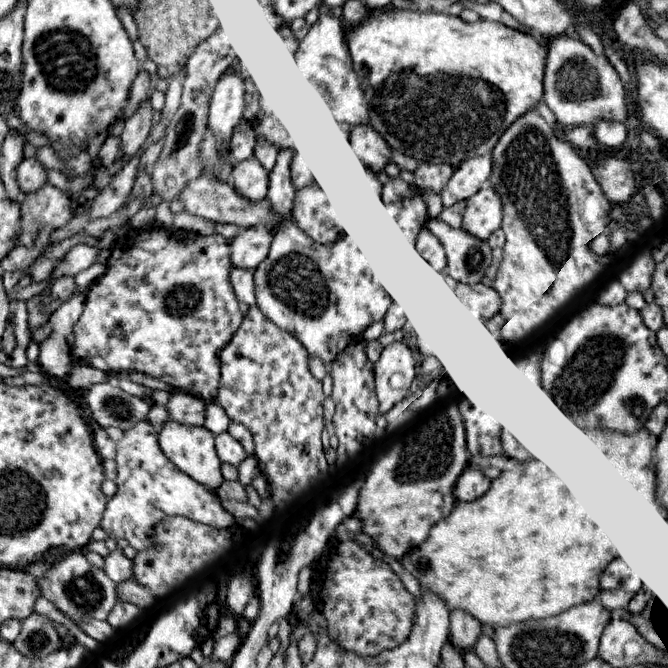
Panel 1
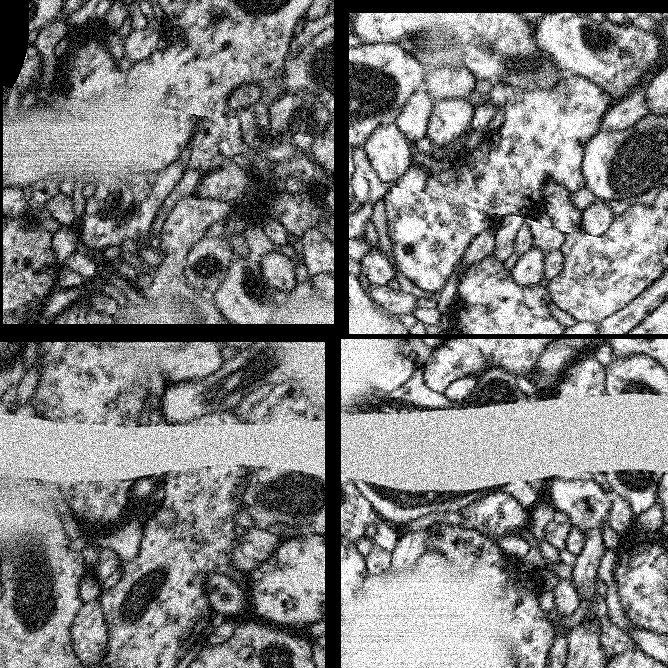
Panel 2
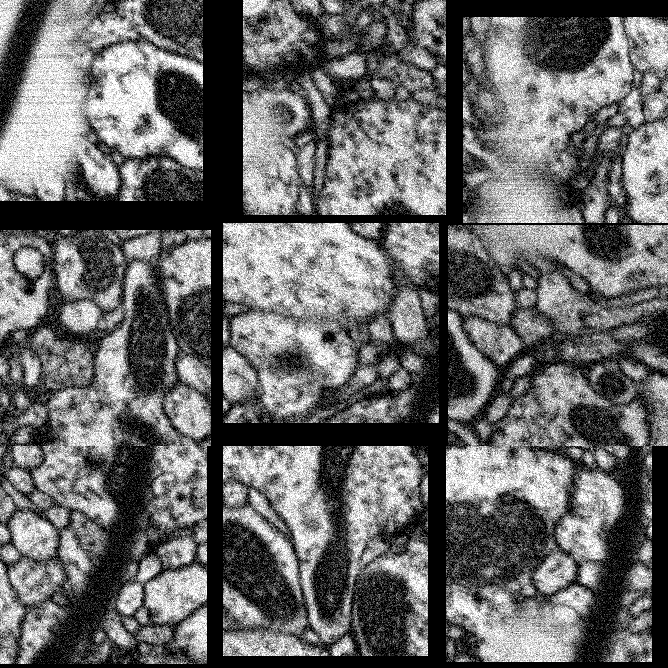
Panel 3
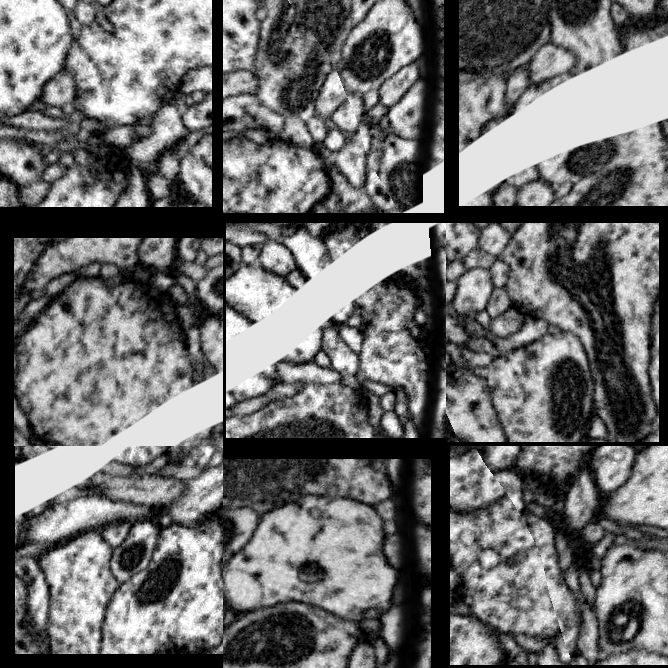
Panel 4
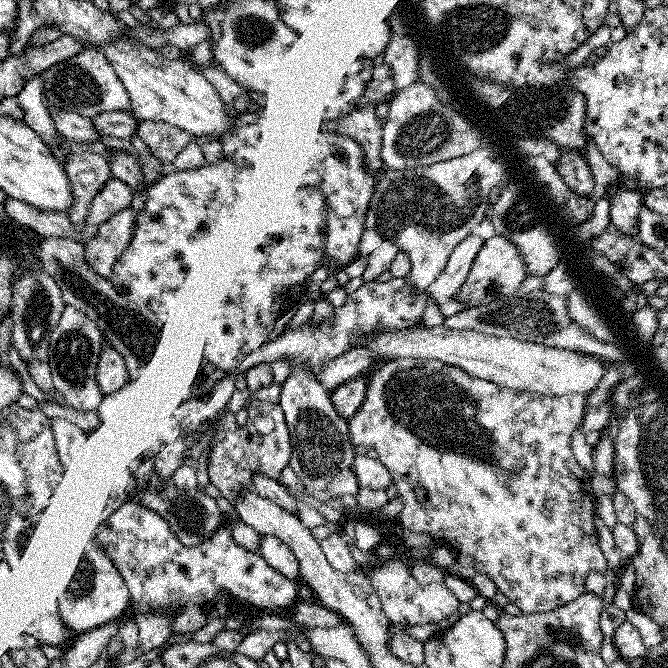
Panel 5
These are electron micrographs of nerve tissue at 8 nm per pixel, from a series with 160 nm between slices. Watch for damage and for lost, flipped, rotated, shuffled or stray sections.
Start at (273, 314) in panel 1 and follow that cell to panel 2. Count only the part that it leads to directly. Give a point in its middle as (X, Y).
(432, 214)

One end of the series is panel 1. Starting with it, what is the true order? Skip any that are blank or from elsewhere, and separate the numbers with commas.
1, 3, 4, 2, 5

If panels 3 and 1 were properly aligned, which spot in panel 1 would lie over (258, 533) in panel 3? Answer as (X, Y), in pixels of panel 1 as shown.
(588, 321)

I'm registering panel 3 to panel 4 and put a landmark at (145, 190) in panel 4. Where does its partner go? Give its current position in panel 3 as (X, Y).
(334, 44)

